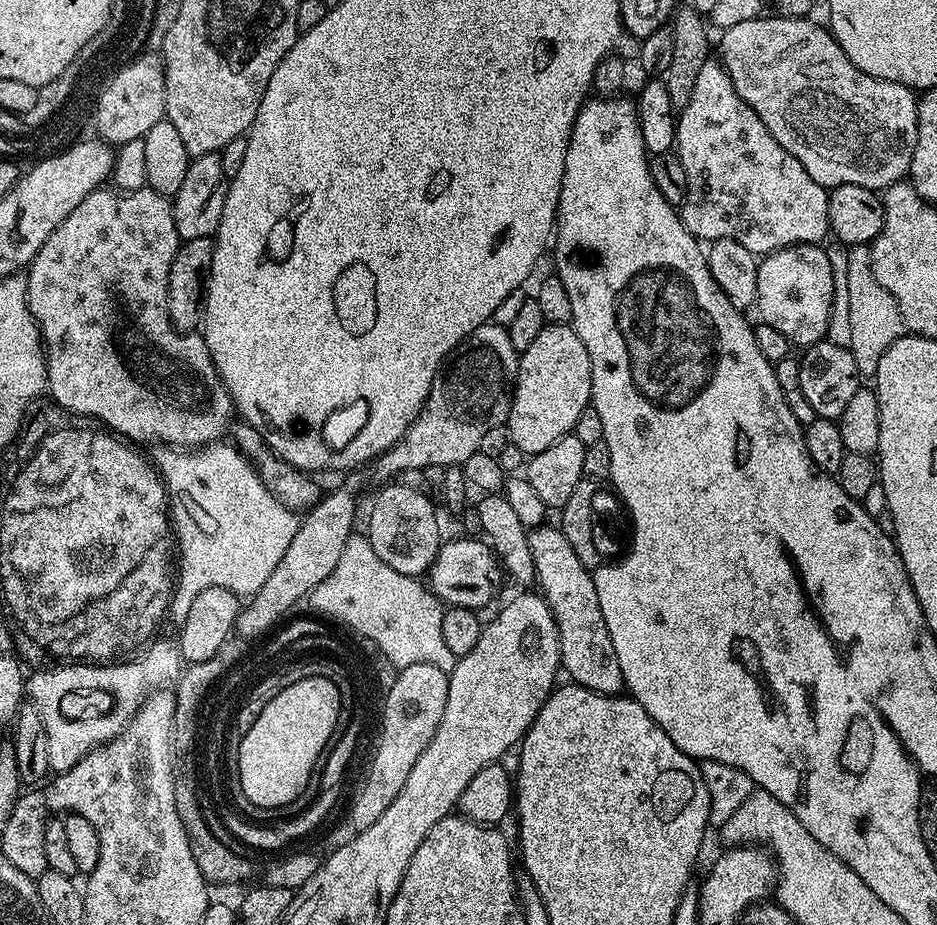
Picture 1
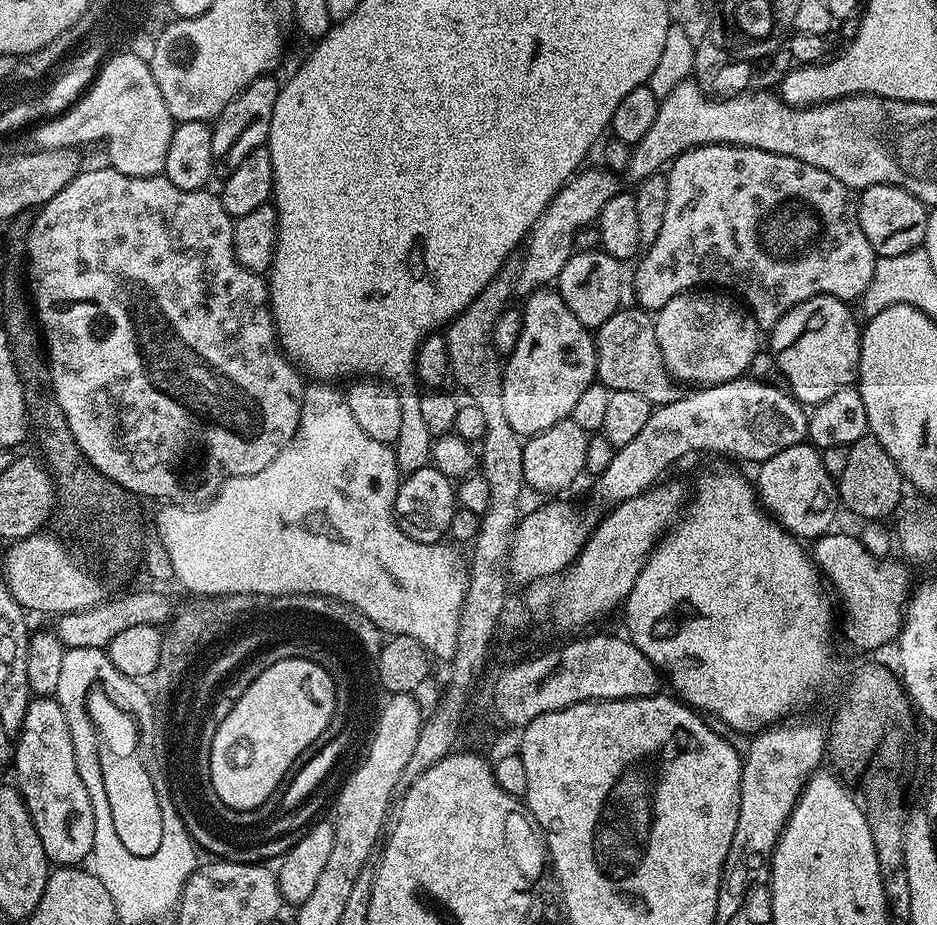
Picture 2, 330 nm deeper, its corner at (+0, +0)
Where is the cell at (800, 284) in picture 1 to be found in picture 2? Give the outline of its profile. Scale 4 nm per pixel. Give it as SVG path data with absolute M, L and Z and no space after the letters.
M815 296L798 306L794 306L770 330L772 357L778 362L780 375L786 381L791 395L805 406L815 406L829 400L836 392L855 385L860 370L860 334L861 325L856 325L847 303L833 296Z

